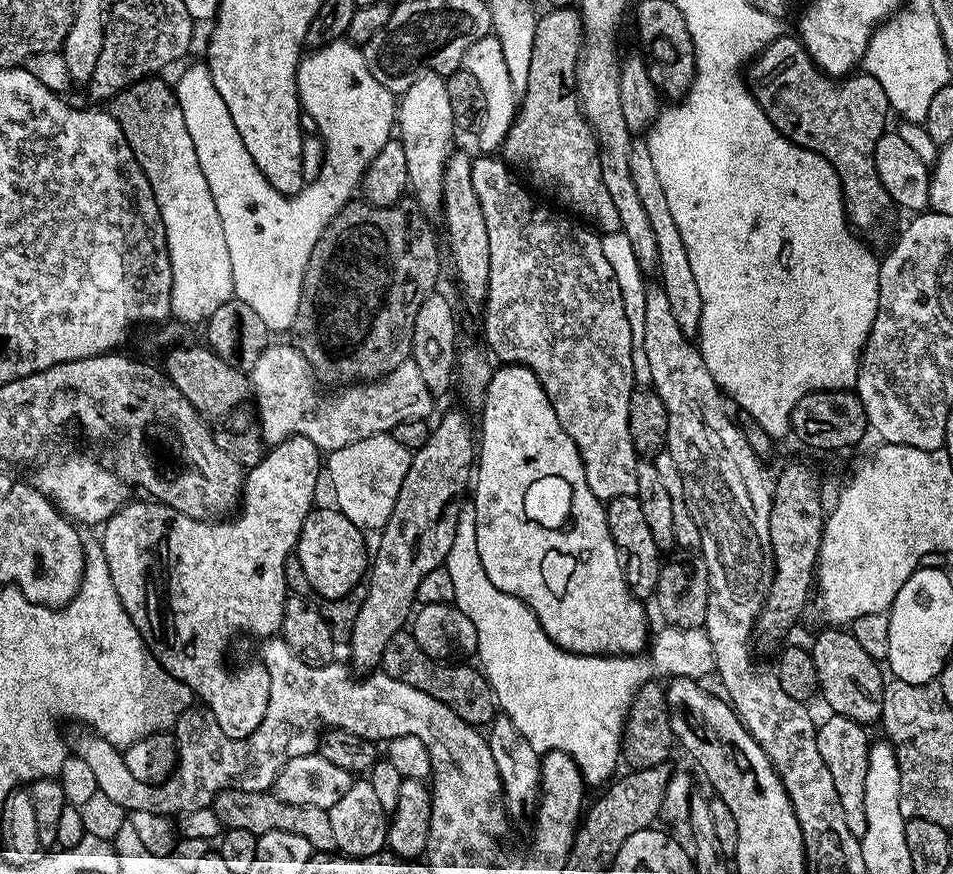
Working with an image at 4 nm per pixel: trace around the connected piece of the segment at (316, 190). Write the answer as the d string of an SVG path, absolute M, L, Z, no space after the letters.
M337 38L331 44L326 44L322 48L309 51L301 59L296 71L296 85L298 86L298 94L300 95L301 109L308 112L316 123L315 131L322 141L322 148L324 144L325 160L324 169L320 172L320 180L314 181L313 184L312 181L305 183L302 191L297 193L296 196L284 196L278 190L274 190L274 186L270 186L270 182L266 180L262 174L262 170L258 170L258 166L254 164L254 158L250 158L250 154L246 150L246 142L242 142L242 134L238 134L238 130L234 126L234 118L230 118L230 110L226 110L226 102L222 102L222 94L218 94L218 86L214 86L214 78L210 78L210 70L207 63L193 62L186 74L183 75L182 80L174 87L176 97L178 98L178 106L182 110L182 118L186 118L186 130L190 130L190 139L194 142L194 154L198 154L198 166L202 166L202 175L206 178L210 194L214 198L214 206L218 206L218 215L222 218L222 230L226 234L226 250L230 250L230 263L233 267L235 299L246 302L246 306L250 306L250 310L254 310L258 314L258 318L262 318L262 322L267 326L269 333L272 334L276 334L276 332L287 333L291 329L292 323L296 321L298 302L302 294L304 271L308 265L310 254L318 242L321 231L357 195L368 164L386 146L388 141L393 139L394 129L398 124L397 97L390 90L386 90L386 86L382 86L382 82L378 82L378 78L374 78L374 74L370 74L370 70L366 66L366 58L363 51L347 38Z

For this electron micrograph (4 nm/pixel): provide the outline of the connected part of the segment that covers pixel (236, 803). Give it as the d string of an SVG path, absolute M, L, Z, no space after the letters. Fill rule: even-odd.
M227 788L216 795L214 816L224 823L225 829L250 830L250 834L254 834L257 838L267 832L282 830L286 834L302 834L302 838L306 838L306 842L310 842L310 846L317 853L332 854L337 851L334 830L330 830L327 808L294 806L290 802L282 802L271 791L247 792L241 788Z

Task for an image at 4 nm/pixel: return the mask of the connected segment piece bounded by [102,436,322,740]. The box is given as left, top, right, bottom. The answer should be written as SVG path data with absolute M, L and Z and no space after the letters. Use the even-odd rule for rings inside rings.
M292 436L280 444L271 445L265 451L263 458L260 459L260 463L251 465L247 469L242 503L239 505L234 518L195 520L170 506L144 499L145 501L140 500L137 504L135 502L125 504L102 525L102 531L104 531L102 543L106 554L106 566L110 566L110 578L114 578L114 590L118 590L118 598L122 602L130 622L137 627L138 634L144 639L145 646L153 659L159 662L165 671L169 672L176 680L181 680L192 691L193 697L214 714L214 722L218 722L218 726L222 726L222 734L226 734L226 738L241 740L258 730L259 723L262 722L262 718L266 714L266 702L270 702L270 674L266 674L266 666L263 662L244 664L241 668L236 669L228 668L227 662L224 661L224 655L227 654L228 647L231 646L235 636L272 638L280 632L284 617L284 602L290 595L288 584L284 581L284 563L287 562L288 556L290 560L293 555L296 539L300 536L302 526L314 507L312 499L316 496L316 483L319 480L322 480L322 453L320 449L314 446L314 442L310 442L310 438Z

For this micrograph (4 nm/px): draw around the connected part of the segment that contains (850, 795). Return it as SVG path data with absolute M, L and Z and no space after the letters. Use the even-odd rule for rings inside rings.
M829 715L829 720L820 720L816 729L818 754L834 778L834 790L838 790L838 802L842 802L842 818L850 826L850 834L862 837L866 834L866 770L868 769L869 729L845 716Z

